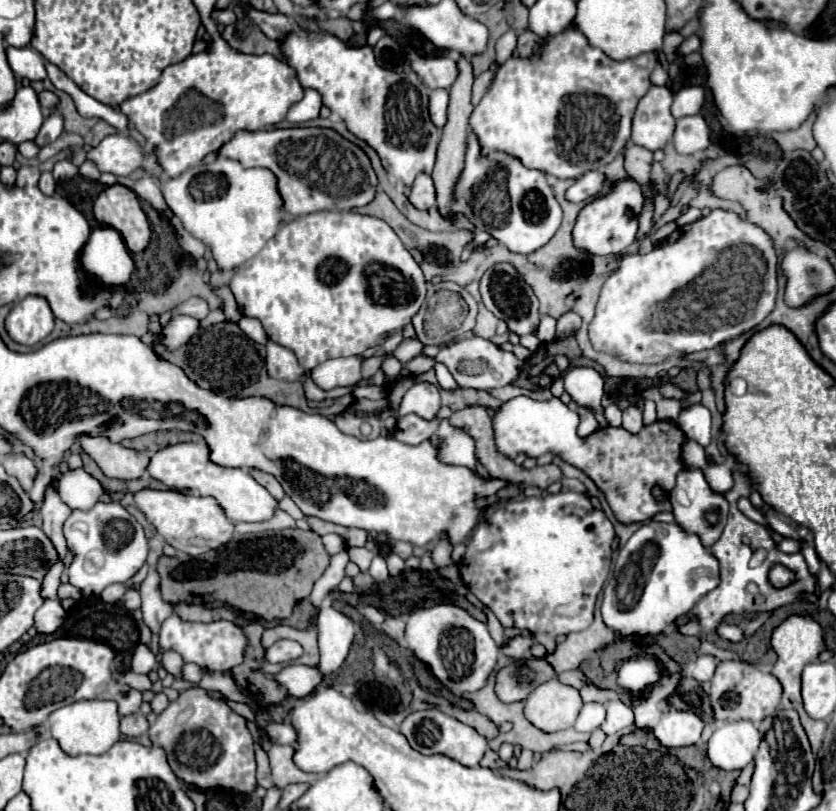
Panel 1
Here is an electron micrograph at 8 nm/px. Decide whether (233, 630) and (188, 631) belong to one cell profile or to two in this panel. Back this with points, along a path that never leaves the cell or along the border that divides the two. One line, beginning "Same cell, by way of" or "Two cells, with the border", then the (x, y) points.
Same cell, by way of (210, 628)

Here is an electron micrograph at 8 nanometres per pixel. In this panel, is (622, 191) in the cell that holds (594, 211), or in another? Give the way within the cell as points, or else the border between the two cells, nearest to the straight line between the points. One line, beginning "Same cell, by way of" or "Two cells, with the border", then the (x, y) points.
Same cell, by way of (608, 204)

